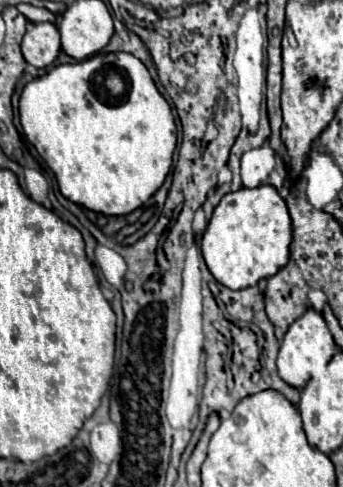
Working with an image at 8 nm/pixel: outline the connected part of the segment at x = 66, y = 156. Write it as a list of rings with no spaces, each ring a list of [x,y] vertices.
[[[98,53],[84,61],[58,65],[46,75],[36,77],[22,91],[20,123],[26,140],[36,147],[40,157],[54,171],[60,193],[96,213],[132,213],[162,187],[172,167],[172,153],[176,149],[172,109],[156,89],[144,63],[130,53]]]

